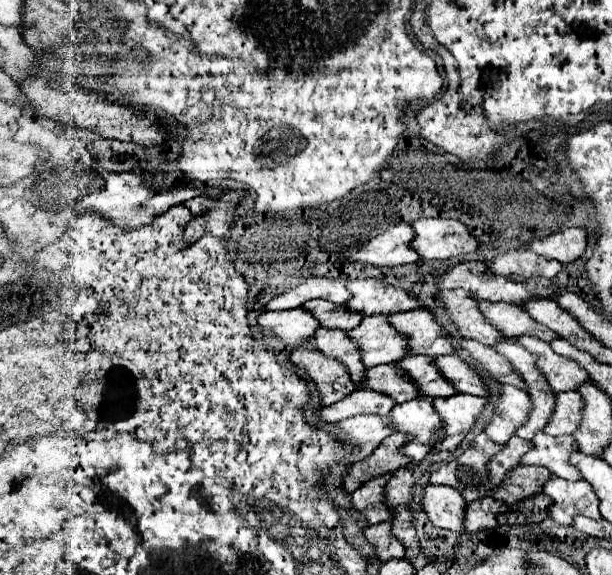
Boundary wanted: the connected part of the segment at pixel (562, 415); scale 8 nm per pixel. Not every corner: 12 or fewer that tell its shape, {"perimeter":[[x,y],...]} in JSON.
{"perimeter":[[554,393],[544,433],[572,435],[580,423],[582,397]]}

